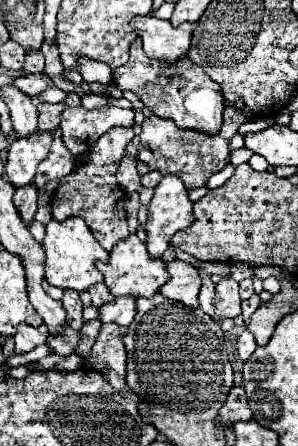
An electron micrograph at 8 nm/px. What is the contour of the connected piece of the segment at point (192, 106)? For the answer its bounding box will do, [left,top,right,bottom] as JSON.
[112,38,224,134]

